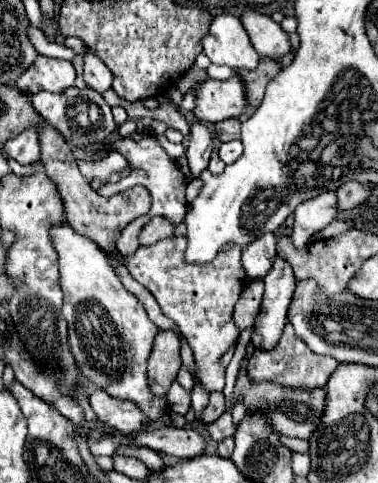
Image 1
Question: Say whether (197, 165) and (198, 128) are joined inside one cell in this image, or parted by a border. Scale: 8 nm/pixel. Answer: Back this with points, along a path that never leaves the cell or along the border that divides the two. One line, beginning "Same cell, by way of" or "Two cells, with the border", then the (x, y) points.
Same cell, by way of (200, 147)

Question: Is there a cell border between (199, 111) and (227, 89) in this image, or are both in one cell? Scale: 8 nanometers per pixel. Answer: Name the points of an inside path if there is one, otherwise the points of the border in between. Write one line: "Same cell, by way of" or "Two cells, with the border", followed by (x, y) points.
Same cell, by way of (200, 114)

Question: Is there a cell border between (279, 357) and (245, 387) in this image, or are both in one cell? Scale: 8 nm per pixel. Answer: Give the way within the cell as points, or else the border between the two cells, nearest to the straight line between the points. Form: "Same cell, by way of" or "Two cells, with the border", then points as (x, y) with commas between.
Two cells, with the border (247, 368), (249, 377), (256, 382), (270, 381), (275, 382), (275, 385), (282, 385), (291, 389), (323, 389)

